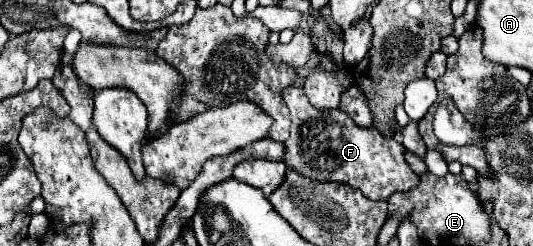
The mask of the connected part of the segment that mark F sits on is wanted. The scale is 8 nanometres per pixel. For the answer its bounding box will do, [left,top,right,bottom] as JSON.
[281,86,419,200]

